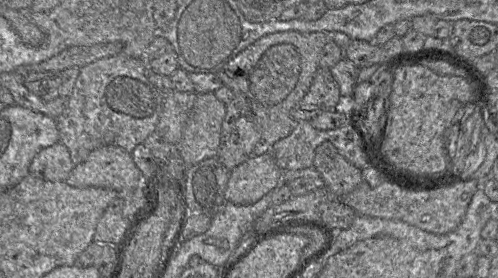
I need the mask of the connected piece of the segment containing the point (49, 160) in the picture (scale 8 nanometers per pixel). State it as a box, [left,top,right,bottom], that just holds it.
[29,142,74,182]

